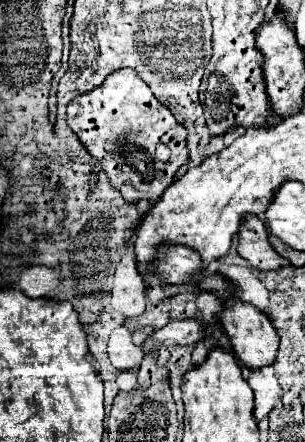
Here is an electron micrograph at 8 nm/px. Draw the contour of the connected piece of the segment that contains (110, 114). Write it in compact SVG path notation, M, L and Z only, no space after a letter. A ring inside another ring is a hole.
M131 68L117 70L105 82L85 94L79 94L67 106L67 124L77 134L85 150L99 160L111 184L123 194L127 202L147 198L151 204L161 198L161 192L173 182L175 172L189 158L185 148L187 130L175 120L171 110L163 106L153 92L143 84ZM165 144L171 148L167 162L157 160L155 148Z

